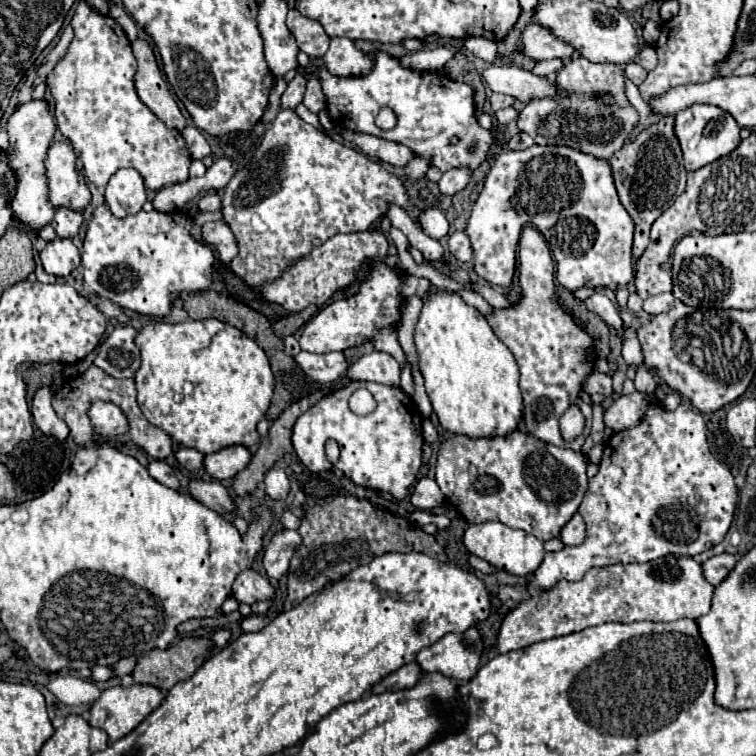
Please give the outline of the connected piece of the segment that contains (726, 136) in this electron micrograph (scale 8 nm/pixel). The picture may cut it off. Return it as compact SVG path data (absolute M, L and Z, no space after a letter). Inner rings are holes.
M694 104L694 106L674 114L674 118L676 118L674 130L680 140L680 146L684 152L684 166L688 172L694 172L706 164L712 164L714 160L730 154L740 144L740 126L728 112L724 112L718 106Z

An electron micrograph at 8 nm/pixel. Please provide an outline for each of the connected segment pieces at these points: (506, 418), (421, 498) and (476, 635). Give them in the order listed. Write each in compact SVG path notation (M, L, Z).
M432 292L424 300L424 308L414 332L420 372L424 376L426 392L432 404L432 410L438 416L438 422L444 430L452 434L464 434L470 438L490 438L490 436L508 436L518 428L522 418L522 394L518 388L520 370L514 360L514 354L506 348L504 342L496 338L486 318L472 306L466 306L458 294L440 294Z
M420 478L418 484L414 486L414 492L410 494L410 502L420 510L430 510L430 508L436 508L444 502L444 494L438 488L436 480Z
M476 626L462 634L446 634L430 648L424 648L416 662L424 672L440 672L454 682L470 680L484 654L484 642Z

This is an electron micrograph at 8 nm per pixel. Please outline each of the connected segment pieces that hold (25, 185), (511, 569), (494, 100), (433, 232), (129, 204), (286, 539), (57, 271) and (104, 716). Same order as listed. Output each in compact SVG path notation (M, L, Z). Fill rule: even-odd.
M30 100L26 104L20 104L18 110L8 118L8 134L10 134L10 166L18 172L18 190L12 200L12 212L14 216L30 226L32 230L40 230L42 226L50 224L54 218L54 206L48 202L48 186L46 186L46 168L44 168L44 156L46 150L54 138L56 122L50 114L50 106L46 100Z
M498 520L492 522L482 522L482 524L470 524L464 532L464 546L468 548L470 554L490 562L498 570L506 570L508 574L514 576L530 576L536 572L544 558L544 544L538 540L534 534L528 534L524 530L514 530L504 526Z
M492 94L490 96L490 106L492 110L500 110L500 108L508 108L514 104L514 98L512 96L506 96L506 94Z
M438 208L422 210L422 214L420 214L420 224L422 224L424 234L428 234L430 238L440 240L442 236L448 234L448 220L446 220L444 212L438 210Z
M134 168L118 170L110 182L106 184L106 204L110 206L112 214L118 218L138 214L146 202L146 186L144 180Z
M282 530L272 536L272 540L264 552L264 570L270 578L278 580L288 572L290 558L294 556L300 542L302 542L302 538L296 530Z
M56 238L46 244L46 248L40 252L42 266L52 276L70 276L74 268L80 266L80 254L72 240L68 238Z
M132 684L132 686L112 686L102 692L102 696L90 708L90 724L108 732L110 742L120 740L122 736L130 734L152 710L156 710L164 700L160 688L150 684Z

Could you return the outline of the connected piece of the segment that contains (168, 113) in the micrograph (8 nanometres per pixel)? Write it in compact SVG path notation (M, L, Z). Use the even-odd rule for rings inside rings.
M139 38L132 42L131 46L134 58L138 62L138 70L134 76L134 86L136 86L138 98L168 128L176 128L178 132L182 132L186 126L186 120L184 120L178 104L172 98L172 94L170 94L170 90L168 90L168 86L166 86L166 82L158 70L152 48Z

